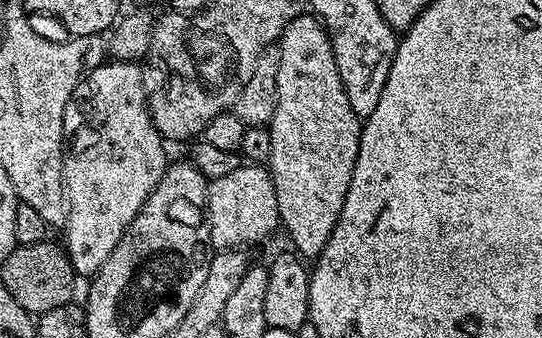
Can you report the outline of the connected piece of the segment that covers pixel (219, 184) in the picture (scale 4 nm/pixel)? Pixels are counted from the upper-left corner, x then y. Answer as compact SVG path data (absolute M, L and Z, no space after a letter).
M239 164L228 176L213 179L206 192L204 213L215 251L250 248L253 242L264 241L280 226L276 188L269 169L262 164Z

